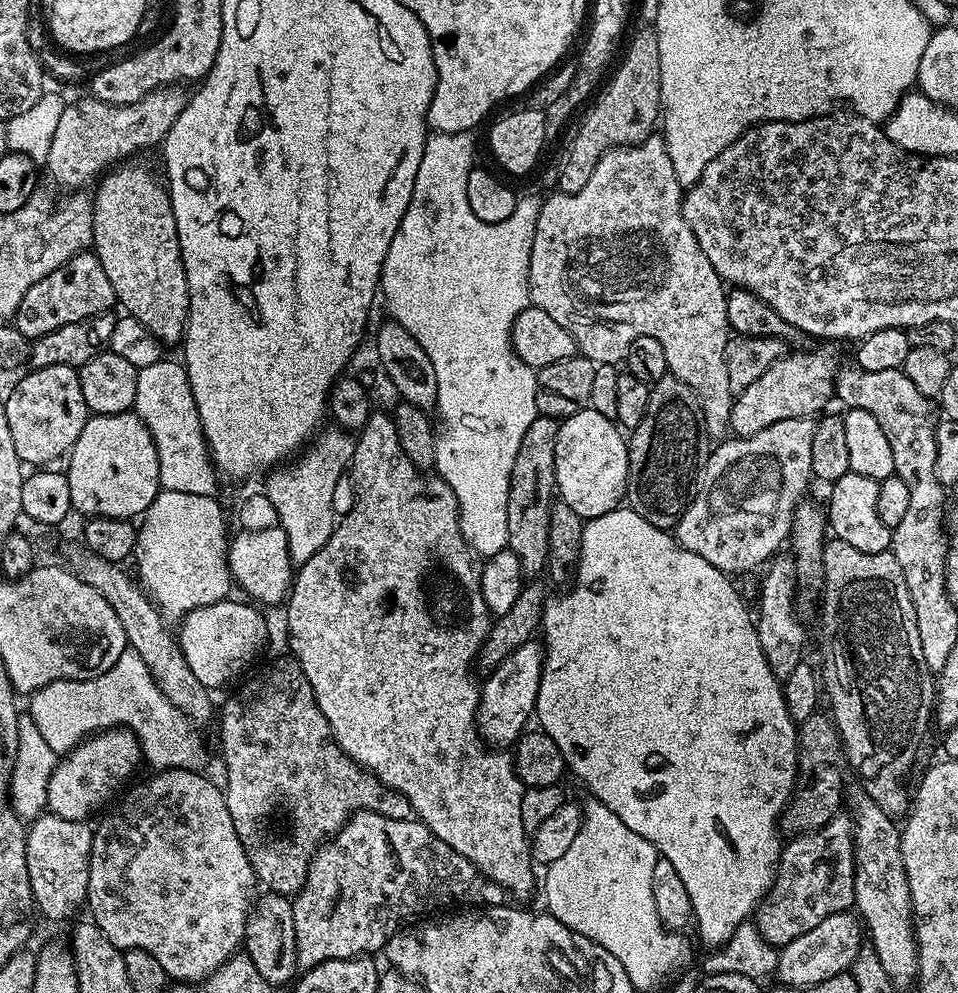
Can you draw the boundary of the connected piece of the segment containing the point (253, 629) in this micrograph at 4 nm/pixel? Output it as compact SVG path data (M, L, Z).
M232 599L196 607L181 619L180 632L176 634L194 678L209 690L220 688L240 675L255 660L268 638L268 626L260 610L251 603Z

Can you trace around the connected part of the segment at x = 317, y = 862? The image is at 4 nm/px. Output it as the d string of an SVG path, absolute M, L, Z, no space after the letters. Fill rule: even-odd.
M355 812L337 830L335 836L325 840L317 848L316 855L313 856L308 867L302 890L297 892L292 900L294 930L296 931L296 963L301 969L307 970L327 960L364 958L369 954L379 953L384 945L388 943L388 939L401 931L402 925L400 923L407 916L414 915L415 912L432 912L435 908L446 907L447 904L460 904L456 906L500 906L505 903L504 896L506 897L506 889L501 884L495 884L493 880L487 880L469 860L462 858L462 854L458 854L458 850L446 846L446 842L438 839L426 825L420 823L419 819L395 820L394 818L386 818L377 812Z

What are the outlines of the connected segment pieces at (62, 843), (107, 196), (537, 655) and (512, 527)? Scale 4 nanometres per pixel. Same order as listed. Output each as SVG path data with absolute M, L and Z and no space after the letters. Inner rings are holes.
M41 814L27 825L26 865L35 907L48 920L64 920L88 899L88 863L93 829L82 820Z
M136 162L105 171L95 185L96 196L91 197L90 248L98 262L102 262L110 286L114 286L116 304L142 322L161 345L179 345L184 339L184 323L188 317L188 287L172 199L161 181L159 184L146 169L132 163Z
M528 641L504 658L486 677L481 685L476 728L489 747L502 750L511 747L519 739L526 722L535 713L541 670L544 668L544 653L541 643Z
M536 415L526 434L522 434L522 446L518 446L518 458L514 458L506 506L507 548L520 560L520 569L528 578L539 577L548 567L550 518L556 487L554 442L558 438L559 429L560 421L549 416Z

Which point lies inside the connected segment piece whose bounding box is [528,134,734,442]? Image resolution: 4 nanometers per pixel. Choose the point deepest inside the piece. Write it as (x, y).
(616, 260)

